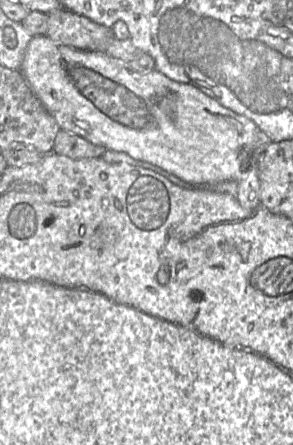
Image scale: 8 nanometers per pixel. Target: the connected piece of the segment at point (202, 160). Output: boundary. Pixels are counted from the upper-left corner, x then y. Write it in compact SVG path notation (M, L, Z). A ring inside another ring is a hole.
M36 35L33 36L28 44L20 72L34 94L46 110L55 118L62 130L79 135L94 145L102 146L107 150L123 152L136 160L153 164L189 184L213 184L230 180L239 182L247 176L249 170L257 168L258 171L258 152L264 141L268 140L265 140L263 132L252 120L225 108L195 86L172 80L155 69L151 72L138 72L122 60L109 56L103 51L78 50L56 42L46 35Z

